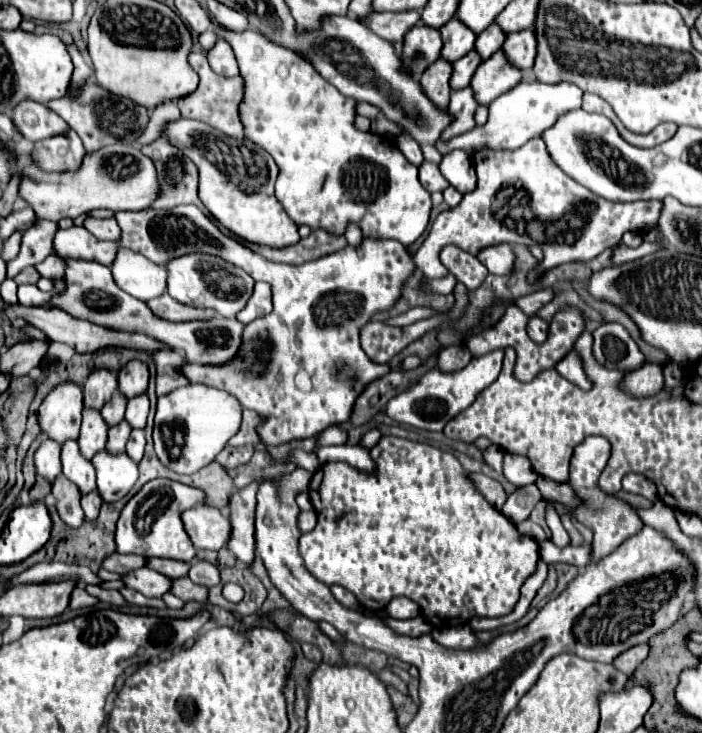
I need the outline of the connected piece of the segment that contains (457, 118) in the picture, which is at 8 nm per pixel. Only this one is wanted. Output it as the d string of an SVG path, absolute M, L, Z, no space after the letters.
M470 87L460 89L460 91L452 91L452 99L448 105L448 113L454 117L454 121L442 131L440 141L448 143L450 139L470 131L474 127L474 113L476 113L476 99Z

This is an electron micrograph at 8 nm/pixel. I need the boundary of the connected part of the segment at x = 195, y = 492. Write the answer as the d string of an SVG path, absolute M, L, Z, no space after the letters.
M170 479L148 481L126 505L116 525L116 551L144 557L168 557L178 561L192 561L196 549L184 531L182 513L196 503L204 503L206 495L200 489L182 485Z

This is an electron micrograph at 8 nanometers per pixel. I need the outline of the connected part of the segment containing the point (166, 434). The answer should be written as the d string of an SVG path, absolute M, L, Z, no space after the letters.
M188 383L168 395L158 397L154 417L154 449L164 467L176 473L196 473L206 467L224 449L228 439L238 431L242 405L222 389L202 383Z

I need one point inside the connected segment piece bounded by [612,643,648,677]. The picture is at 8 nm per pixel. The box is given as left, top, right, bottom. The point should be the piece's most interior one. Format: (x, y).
(626, 662)

